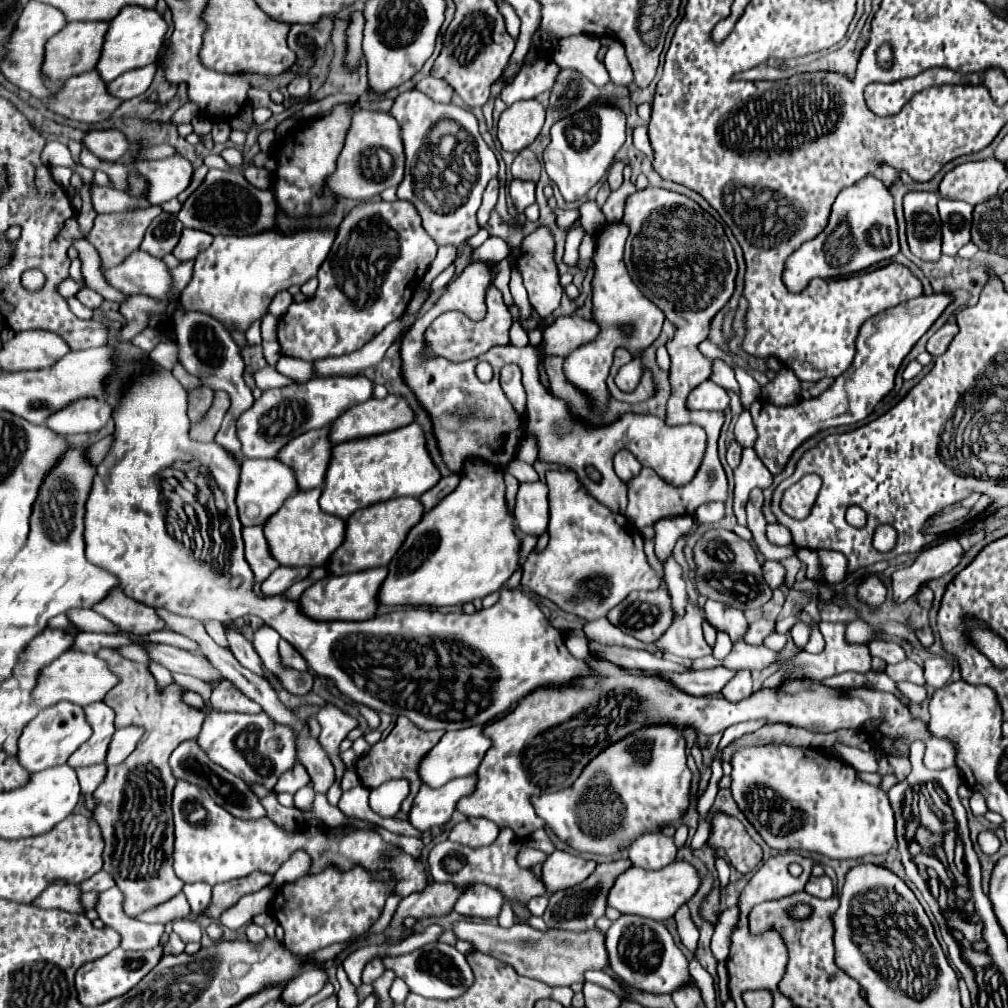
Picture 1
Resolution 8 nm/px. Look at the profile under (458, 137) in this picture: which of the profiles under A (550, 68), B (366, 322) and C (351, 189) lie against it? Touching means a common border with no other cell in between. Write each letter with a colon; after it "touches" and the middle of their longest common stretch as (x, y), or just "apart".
A: apart
B: touches (420, 220)
C: touches (402, 145)

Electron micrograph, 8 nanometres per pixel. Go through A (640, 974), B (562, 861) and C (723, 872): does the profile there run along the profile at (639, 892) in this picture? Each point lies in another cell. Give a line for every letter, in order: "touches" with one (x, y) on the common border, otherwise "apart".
A: touches (643, 916)
B: apart
C: apart

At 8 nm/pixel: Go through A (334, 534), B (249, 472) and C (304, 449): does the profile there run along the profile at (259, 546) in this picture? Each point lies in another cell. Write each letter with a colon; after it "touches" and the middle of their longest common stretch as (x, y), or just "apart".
A: touches (269, 547)
B: touches (252, 523)
C: apart

